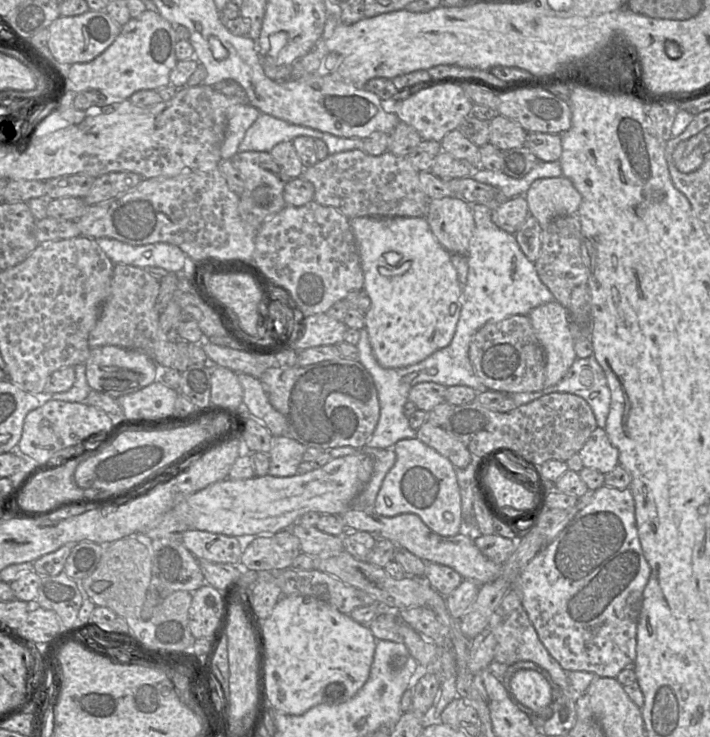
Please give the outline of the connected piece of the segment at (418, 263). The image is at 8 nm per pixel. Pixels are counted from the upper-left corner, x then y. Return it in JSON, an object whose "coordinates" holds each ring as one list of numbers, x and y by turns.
{"coordinates":[[356,217,350,226,364,275,363,289,371,299,365,329,378,364,403,368,417,364,452,341,460,317,462,287,448,252,437,241,425,217]]}

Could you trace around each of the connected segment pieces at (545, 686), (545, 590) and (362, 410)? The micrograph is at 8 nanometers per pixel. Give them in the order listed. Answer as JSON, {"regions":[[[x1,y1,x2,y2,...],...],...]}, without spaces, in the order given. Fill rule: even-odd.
{"regions":[[[520,669,513,674,510,686,515,698,532,710,541,710,552,703,552,688,540,671]],[[602,486,592,492,592,499,588,505,581,509,568,525,551,542,547,543,524,567,516,578,511,589,516,589,521,597,522,605,535,627,539,639,551,656,565,671,593,672,600,677,616,678,621,670,633,666,636,659,637,624,642,605,644,588,651,574,650,566,644,556,638,530,636,527,635,501,629,488,617,489]],[[339,357,304,367,281,367,272,363,259,380,271,405,284,416,288,437,306,447,362,448,377,426,378,393,372,376,359,361]]]}

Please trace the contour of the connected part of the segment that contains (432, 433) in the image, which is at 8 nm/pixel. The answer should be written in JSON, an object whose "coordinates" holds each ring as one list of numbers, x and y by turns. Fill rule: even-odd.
{"coordinates":[[425,421,417,430,417,439,447,458,456,468,464,469,472,461,473,455,467,447,445,429]]}

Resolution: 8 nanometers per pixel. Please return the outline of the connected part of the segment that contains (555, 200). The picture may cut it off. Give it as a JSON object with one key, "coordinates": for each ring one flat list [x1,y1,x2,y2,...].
{"coordinates":[[565,176,554,178,536,179,531,185,524,197,527,200,530,215,539,223,540,227,546,227,553,219,560,216,576,214,581,203,581,195,574,187,573,183]]}

